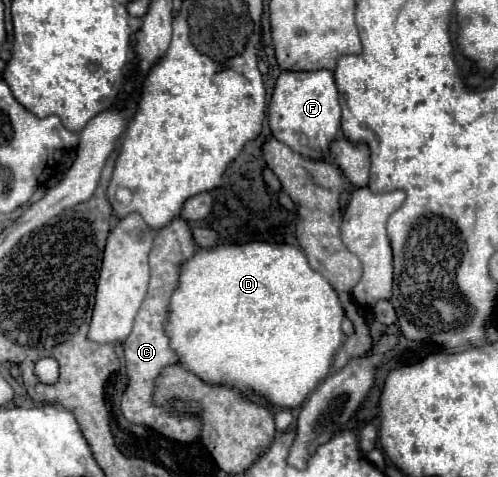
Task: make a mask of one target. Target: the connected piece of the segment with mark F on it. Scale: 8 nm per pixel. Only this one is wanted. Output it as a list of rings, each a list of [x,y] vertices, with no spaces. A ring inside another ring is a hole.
[[[282,72],[276,80],[270,100],[268,124],[276,140],[288,144],[292,150],[304,154],[306,158],[320,160],[340,128],[340,102],[334,72]]]

